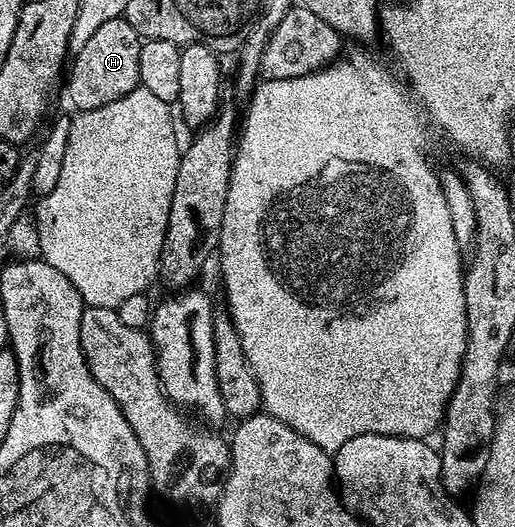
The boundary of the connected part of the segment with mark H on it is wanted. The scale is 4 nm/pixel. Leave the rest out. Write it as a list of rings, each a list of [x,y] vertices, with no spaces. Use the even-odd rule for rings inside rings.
[[[126,17],[108,20],[102,28],[97,28],[85,48],[70,59],[65,74],[67,98],[71,101],[72,111],[105,108],[105,104],[113,104],[113,100],[121,100],[121,96],[140,89],[137,64],[141,61],[142,47],[138,32],[127,23]]]

